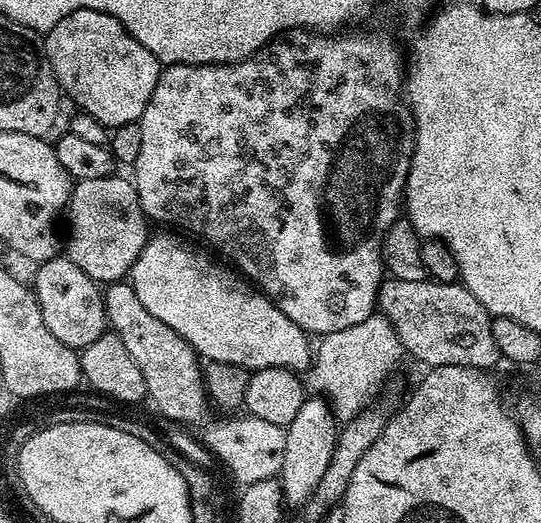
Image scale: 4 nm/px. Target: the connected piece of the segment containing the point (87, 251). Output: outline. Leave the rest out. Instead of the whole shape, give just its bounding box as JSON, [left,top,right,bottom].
[64,176,152,284]

